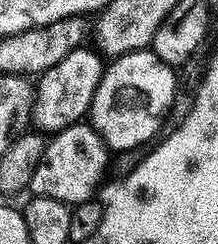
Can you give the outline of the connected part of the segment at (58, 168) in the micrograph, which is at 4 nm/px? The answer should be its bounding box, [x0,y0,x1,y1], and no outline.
[29,121,109,205]

